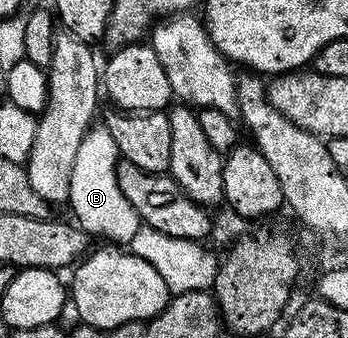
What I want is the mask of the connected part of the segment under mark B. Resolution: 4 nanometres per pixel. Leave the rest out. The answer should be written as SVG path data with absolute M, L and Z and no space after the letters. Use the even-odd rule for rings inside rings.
M97 123L89 127L74 159L68 202L77 217L76 224L85 233L93 237L103 235L103 239L110 244L127 245L136 235L141 222L137 211L117 186L115 169L120 159L117 145L106 124Z

